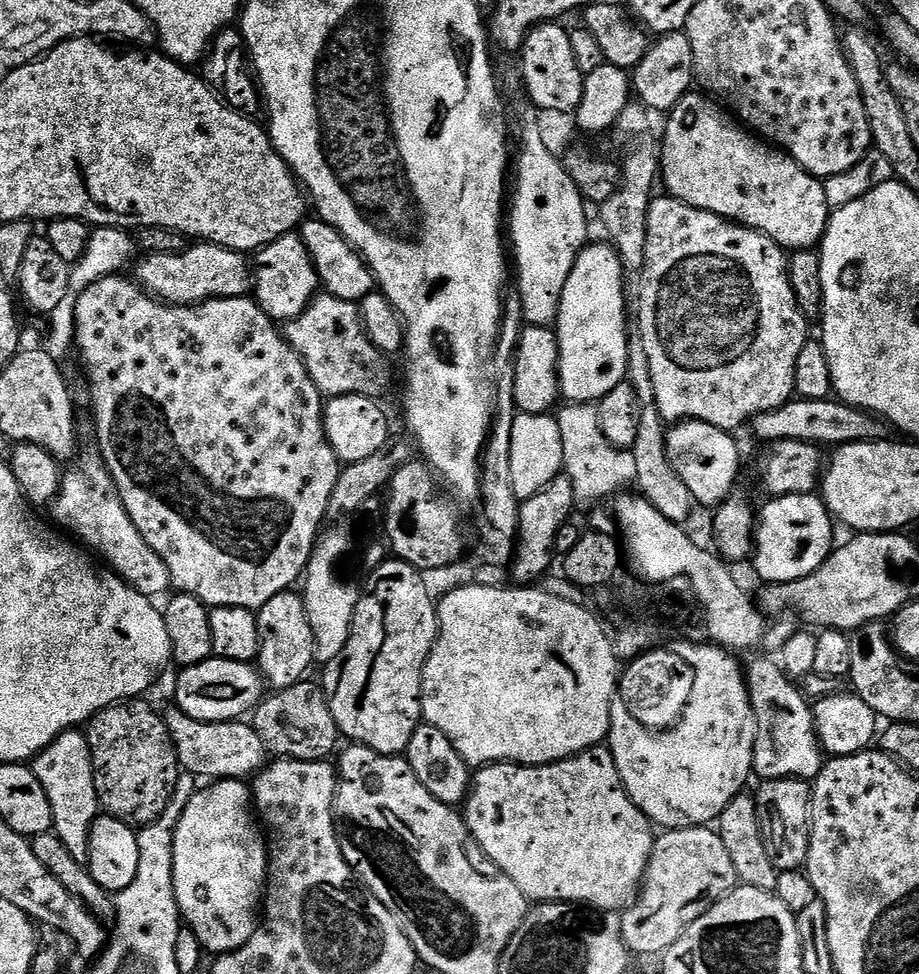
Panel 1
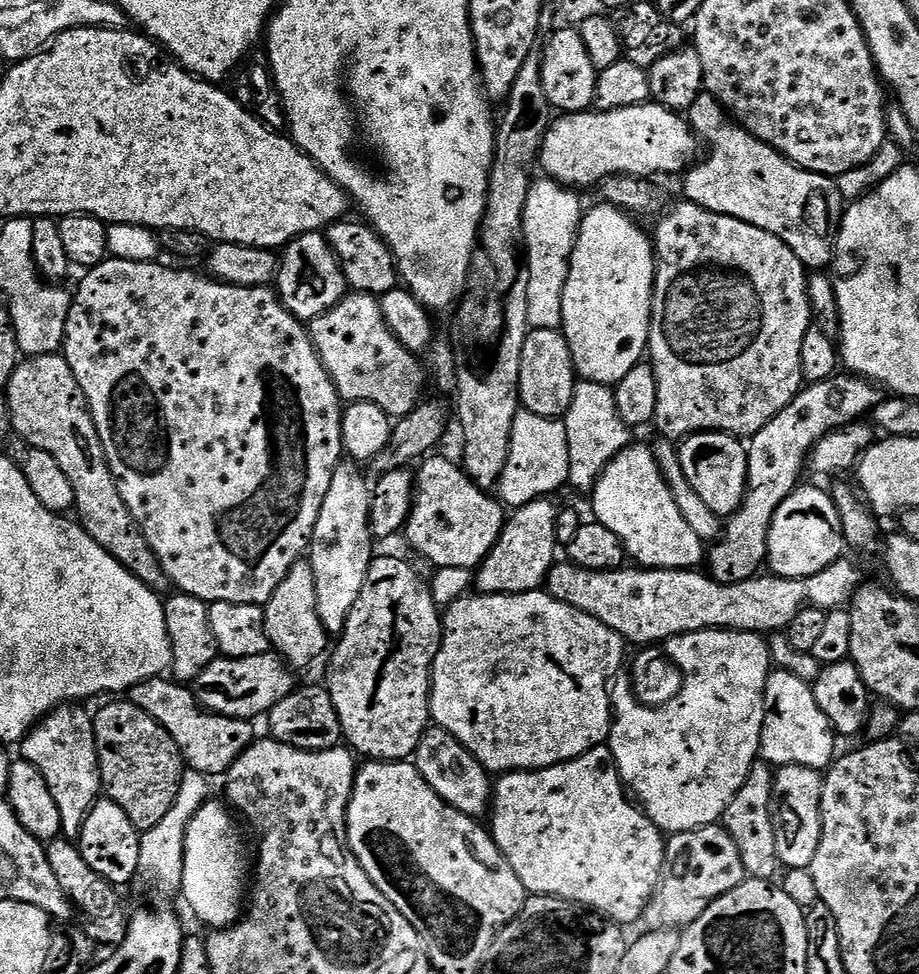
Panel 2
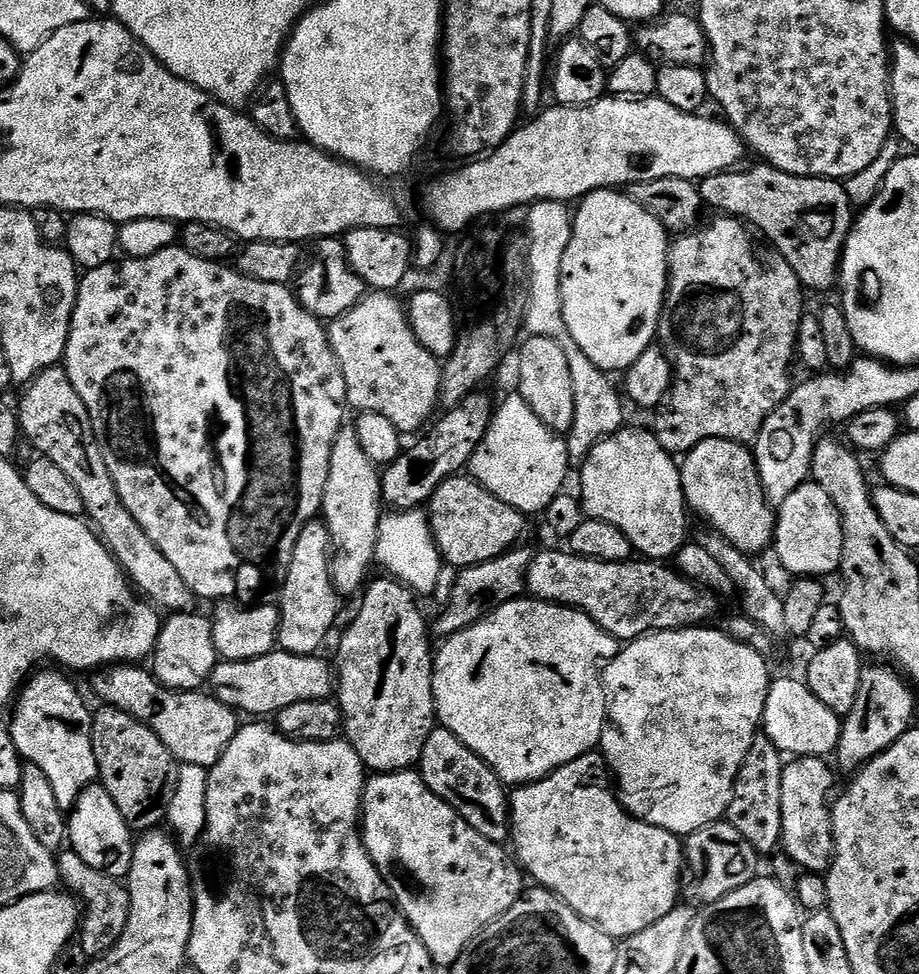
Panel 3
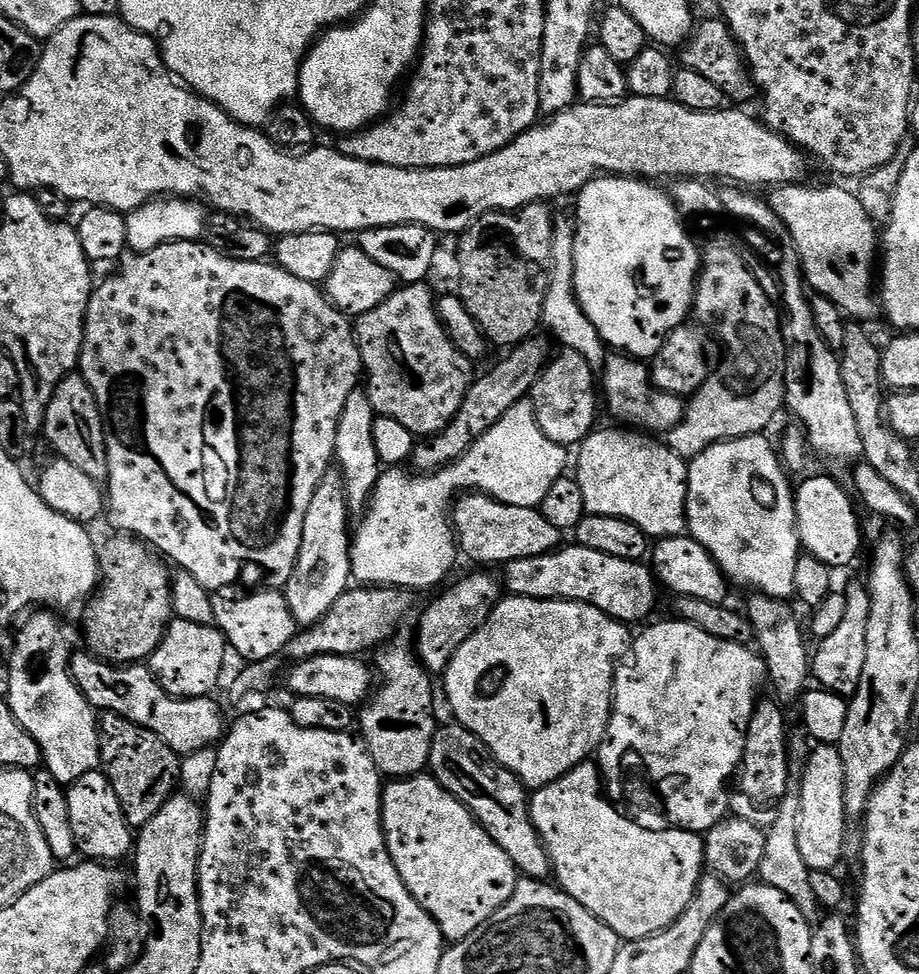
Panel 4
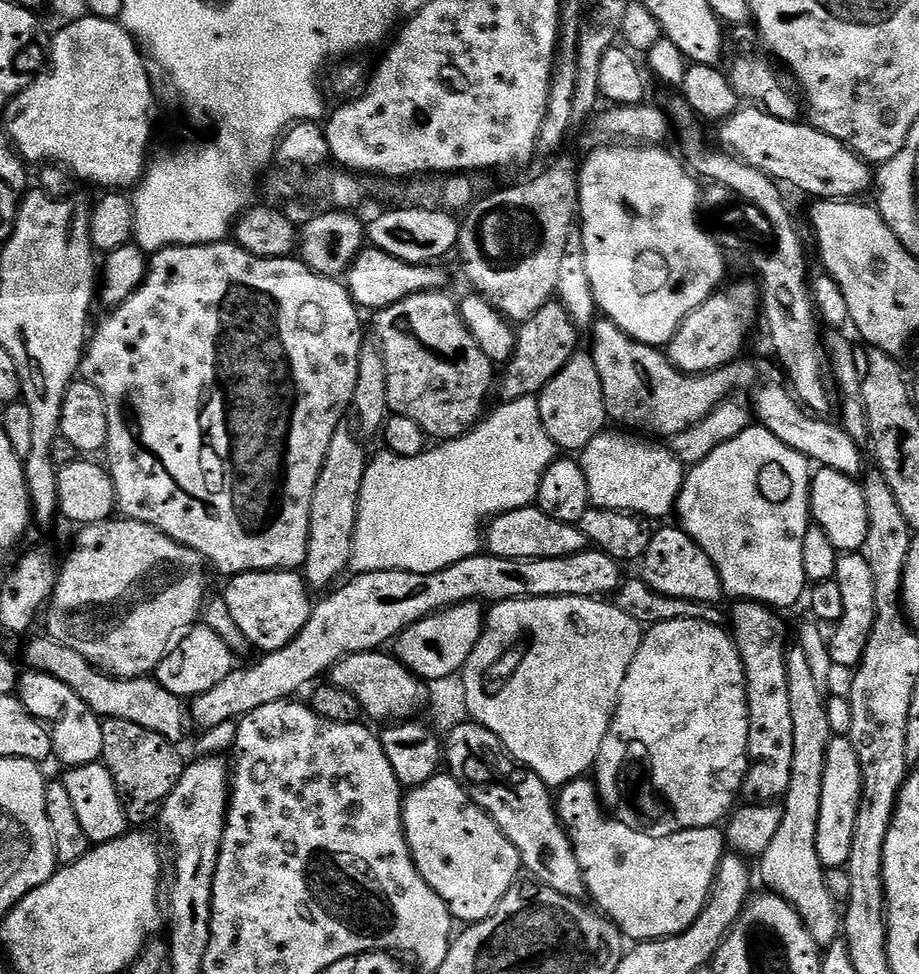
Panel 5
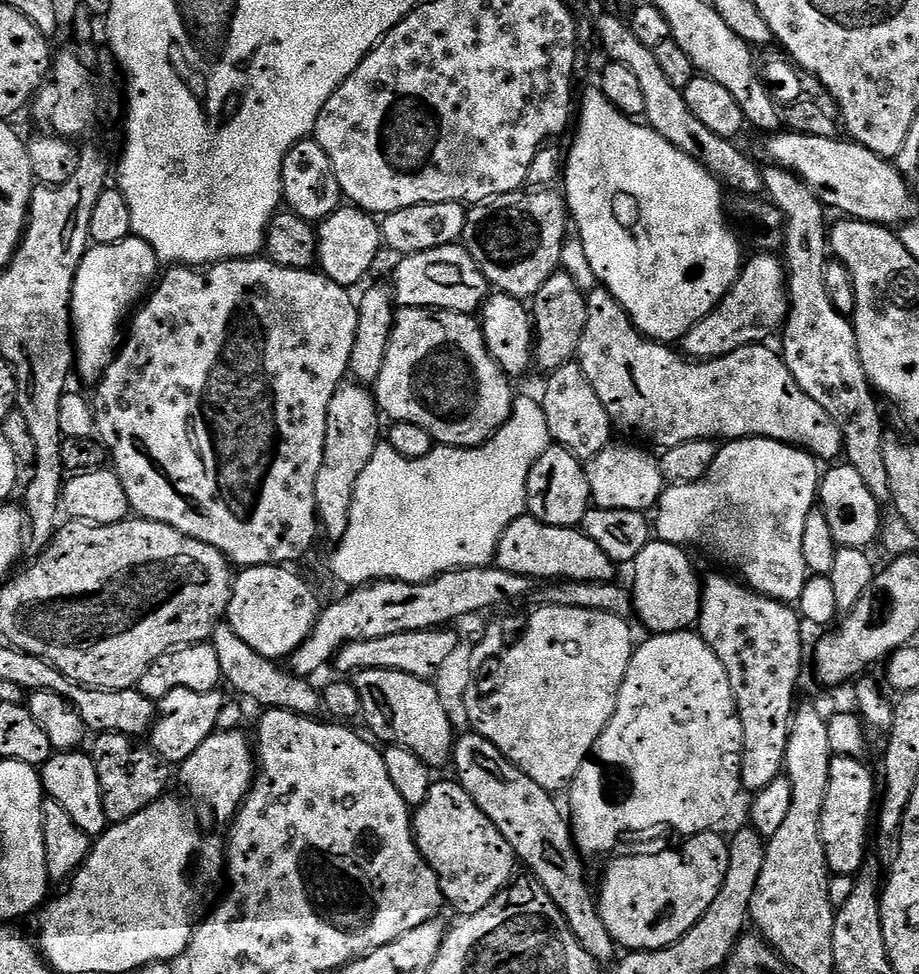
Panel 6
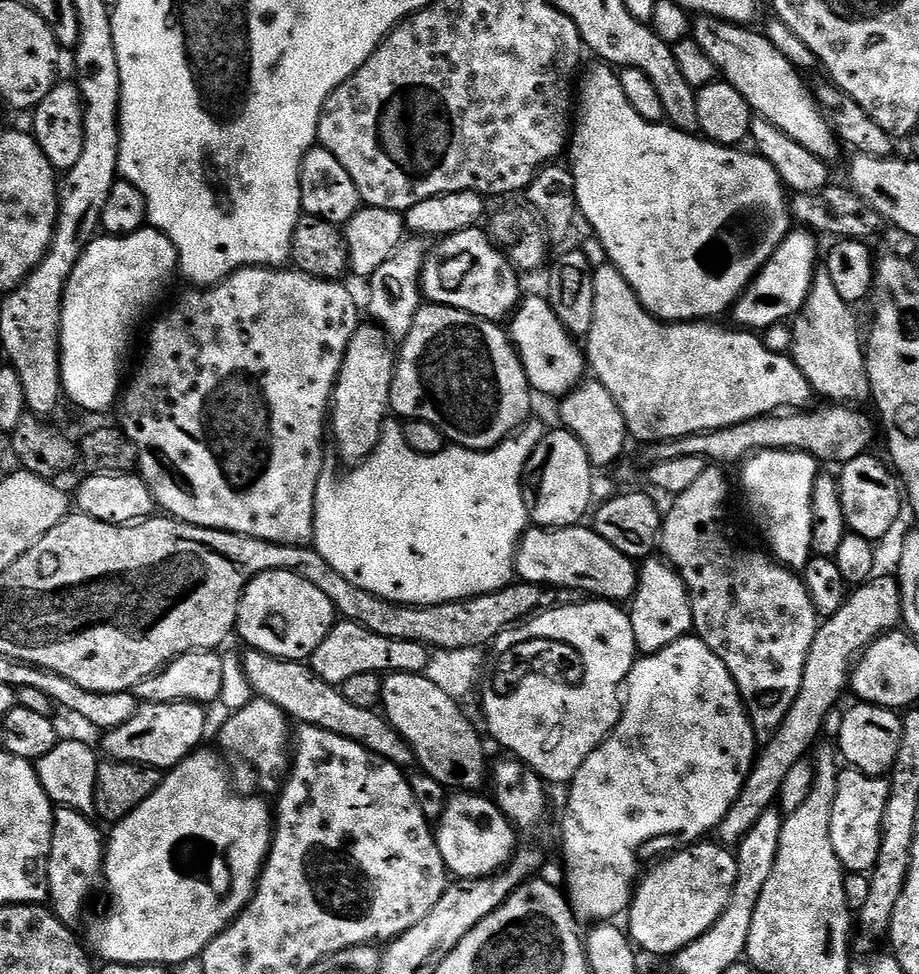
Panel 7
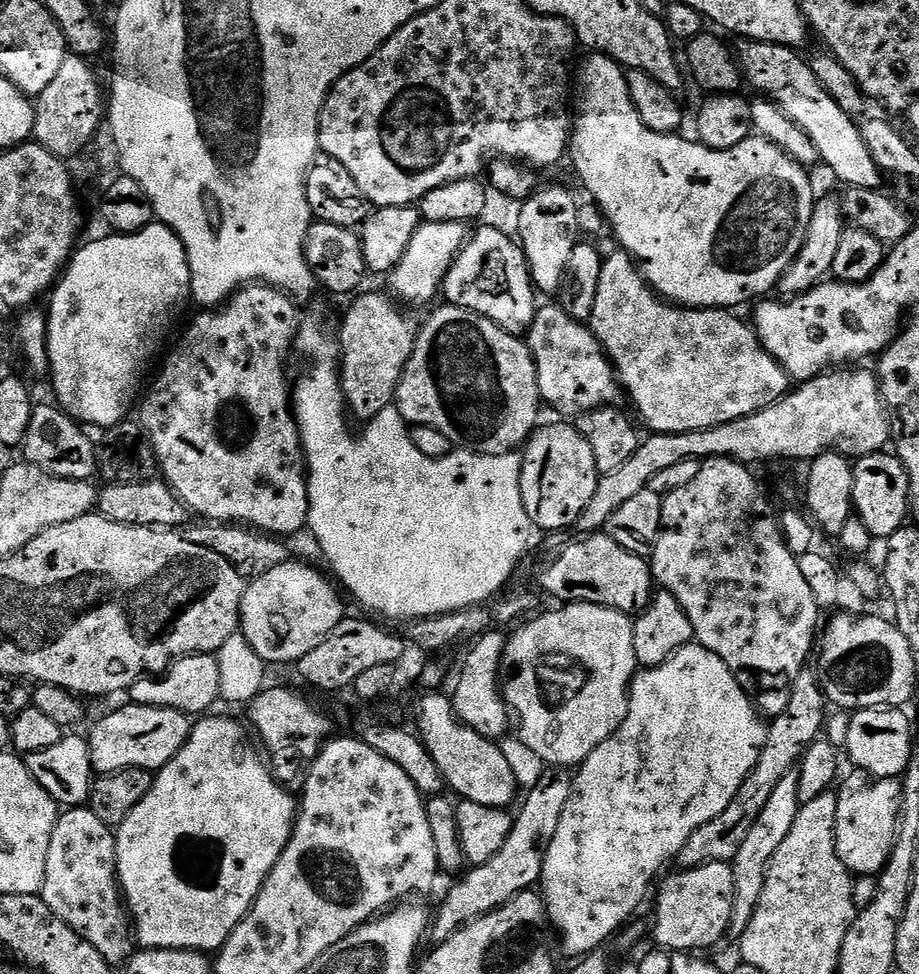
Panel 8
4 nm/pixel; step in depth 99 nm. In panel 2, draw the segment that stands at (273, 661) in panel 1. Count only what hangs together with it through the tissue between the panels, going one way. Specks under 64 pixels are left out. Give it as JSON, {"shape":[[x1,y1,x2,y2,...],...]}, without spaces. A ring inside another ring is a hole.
{"shape":[[302,558,290,566,290,574,275,585,272,597,263,605,264,625,271,651,293,669,308,668,330,648,330,637,318,618,318,594,314,590,314,570],[329,643,329,644,328,644]]}

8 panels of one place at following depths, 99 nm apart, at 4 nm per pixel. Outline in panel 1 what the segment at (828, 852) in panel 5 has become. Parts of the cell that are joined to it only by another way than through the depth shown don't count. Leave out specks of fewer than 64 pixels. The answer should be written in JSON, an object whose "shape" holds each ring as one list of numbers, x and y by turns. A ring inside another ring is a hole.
{"shape":[[765,780,755,793,758,822,766,844,766,858,777,873,795,872,805,867,808,859,808,834,812,810,812,789,803,780]]}

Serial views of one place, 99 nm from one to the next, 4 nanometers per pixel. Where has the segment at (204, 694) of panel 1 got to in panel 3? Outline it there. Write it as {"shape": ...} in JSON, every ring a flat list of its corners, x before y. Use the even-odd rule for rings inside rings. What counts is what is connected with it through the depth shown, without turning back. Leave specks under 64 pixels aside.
{"shape":[[274,650,253,660,226,660,217,663,212,672,210,692,226,706,241,713,249,712,252,715,249,717,272,718,286,710,286,706,294,706,294,702,327,700,333,695,333,665,320,659,319,655,295,656,283,650]]}

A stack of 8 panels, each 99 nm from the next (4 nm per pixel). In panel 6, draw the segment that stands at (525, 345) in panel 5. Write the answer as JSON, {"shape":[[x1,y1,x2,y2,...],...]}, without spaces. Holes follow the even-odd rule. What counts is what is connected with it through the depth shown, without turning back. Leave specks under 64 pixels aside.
{"shape":[[558,270,546,282,542,282,542,290,538,290,536,296,531,297,530,311,534,332,538,339,534,344,534,362,537,369,551,374,566,364,571,364,577,359,582,334,586,330,586,318,588,317,588,297,585,289,570,278,570,274]]}

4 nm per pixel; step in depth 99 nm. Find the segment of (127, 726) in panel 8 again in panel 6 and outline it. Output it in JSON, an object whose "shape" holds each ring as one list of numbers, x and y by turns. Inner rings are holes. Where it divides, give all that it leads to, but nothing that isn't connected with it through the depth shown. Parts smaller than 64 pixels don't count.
{"shape":[[170,690,158,701,158,711,150,729,150,747,167,760,169,765,179,766,212,732,217,731,220,715,226,703,223,691,199,692,198,690]]}

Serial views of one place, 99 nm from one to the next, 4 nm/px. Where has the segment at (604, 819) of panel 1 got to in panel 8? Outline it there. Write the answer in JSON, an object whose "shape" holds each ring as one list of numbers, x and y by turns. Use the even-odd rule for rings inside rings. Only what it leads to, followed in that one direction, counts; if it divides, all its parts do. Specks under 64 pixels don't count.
{"shape":[[731,863,699,864,697,868,676,870,673,876,666,876,659,881,652,928,650,924,650,936,652,932,661,949,692,954,700,950,696,948,714,947,724,935,729,935,732,902,736,898]]}

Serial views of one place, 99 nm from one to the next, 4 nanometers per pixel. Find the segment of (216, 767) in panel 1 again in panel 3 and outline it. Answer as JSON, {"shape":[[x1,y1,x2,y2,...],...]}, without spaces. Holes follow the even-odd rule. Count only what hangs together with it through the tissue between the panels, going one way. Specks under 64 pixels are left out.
{"shape":[[109,664,91,673,92,688,109,708,117,708,142,722,170,750,180,764,193,764,211,770,226,754,226,746,242,727,237,709,226,706,204,690,175,692,157,682,147,667,136,664]]}

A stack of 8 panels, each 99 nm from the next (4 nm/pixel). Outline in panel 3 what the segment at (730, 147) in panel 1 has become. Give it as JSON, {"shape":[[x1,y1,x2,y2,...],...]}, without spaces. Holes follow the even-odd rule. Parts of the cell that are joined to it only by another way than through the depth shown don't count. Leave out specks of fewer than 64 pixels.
{"shape":[[756,162,753,168,745,172,733,170,719,172,699,181,703,203,710,209,717,208,717,213,728,218,735,218,753,229,761,228,764,236,776,247,775,251,794,270,805,289,832,288,838,284,838,269,844,255,844,244,852,232,854,206,848,201,843,183,838,180,826,180,823,176,795,176,786,174,772,167,767,162]]}

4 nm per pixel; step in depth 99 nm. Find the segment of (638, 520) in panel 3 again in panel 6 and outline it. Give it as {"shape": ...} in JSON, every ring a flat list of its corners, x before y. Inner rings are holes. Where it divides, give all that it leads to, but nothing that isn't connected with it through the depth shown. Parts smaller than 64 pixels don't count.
{"shape":[[611,444,587,463,593,503,604,509,634,509,647,513,659,504,666,481,655,455,652,457,650,453,643,452,648,451,643,447,629,445]]}

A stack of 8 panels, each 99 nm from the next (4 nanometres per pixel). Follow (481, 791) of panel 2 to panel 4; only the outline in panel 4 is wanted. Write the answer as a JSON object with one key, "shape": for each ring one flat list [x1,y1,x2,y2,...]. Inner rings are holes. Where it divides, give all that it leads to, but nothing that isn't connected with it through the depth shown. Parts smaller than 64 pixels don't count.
{"shape":[[449,722,445,728,444,725,437,727,428,763,436,781,472,811,472,817,490,838,494,838,494,842,498,842,498,846,502,846,502,850,506,850,525,877,547,881,550,861,536,827,532,825,532,815,528,812,529,793,511,770,489,756,488,747,475,734,460,724]]}

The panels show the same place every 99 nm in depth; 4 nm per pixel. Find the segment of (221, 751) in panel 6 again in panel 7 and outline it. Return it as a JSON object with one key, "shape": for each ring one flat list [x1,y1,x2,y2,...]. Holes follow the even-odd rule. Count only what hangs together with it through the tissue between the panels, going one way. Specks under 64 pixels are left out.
{"shape":[[254,698,246,706,242,706,242,710,231,713,227,718,229,720,220,728,219,747,225,753,233,752,246,763,252,764,253,770,266,783,279,785,290,771,290,721,286,713,274,706,274,702]]}

